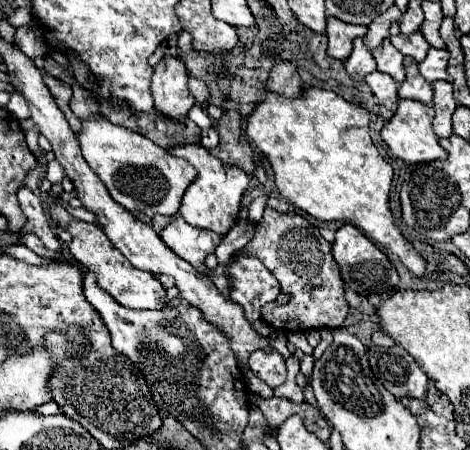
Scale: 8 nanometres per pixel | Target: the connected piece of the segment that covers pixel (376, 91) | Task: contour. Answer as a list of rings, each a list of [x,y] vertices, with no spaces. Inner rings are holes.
[[[373,71],[371,75],[367,75],[365,83],[369,83],[373,95],[379,99],[381,117],[385,121],[389,121],[393,117],[393,113],[397,111],[397,103],[399,103],[397,87],[399,87],[399,83],[395,83],[387,73],[381,73],[381,71]]]

